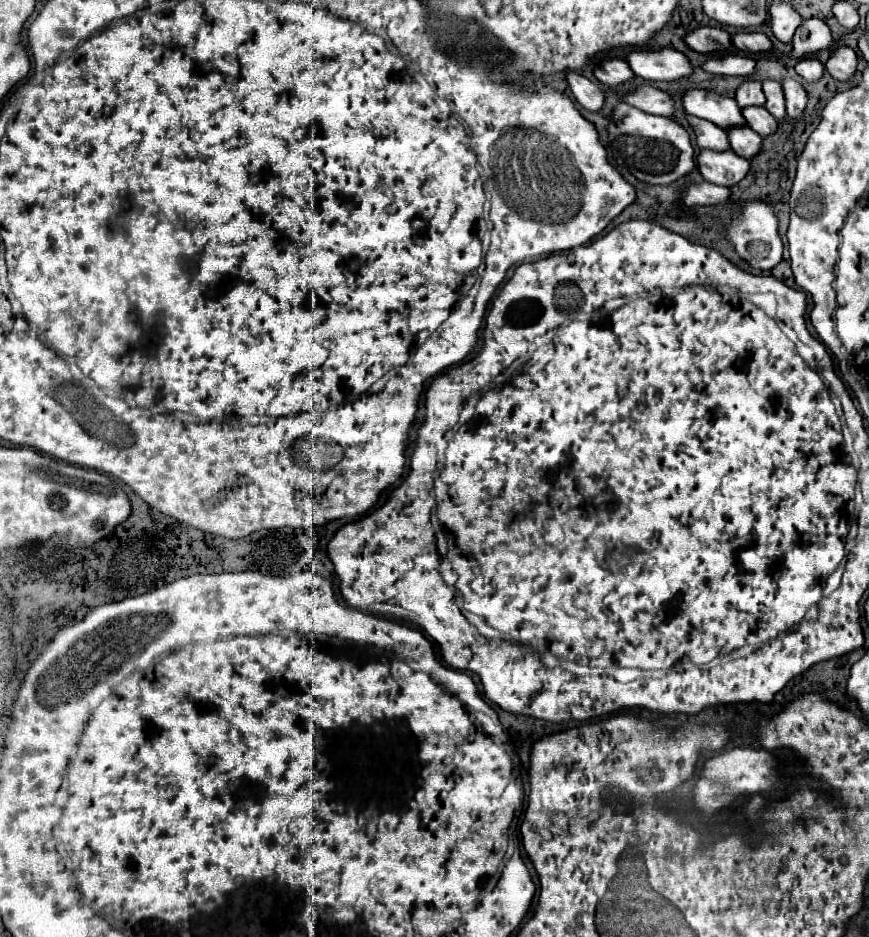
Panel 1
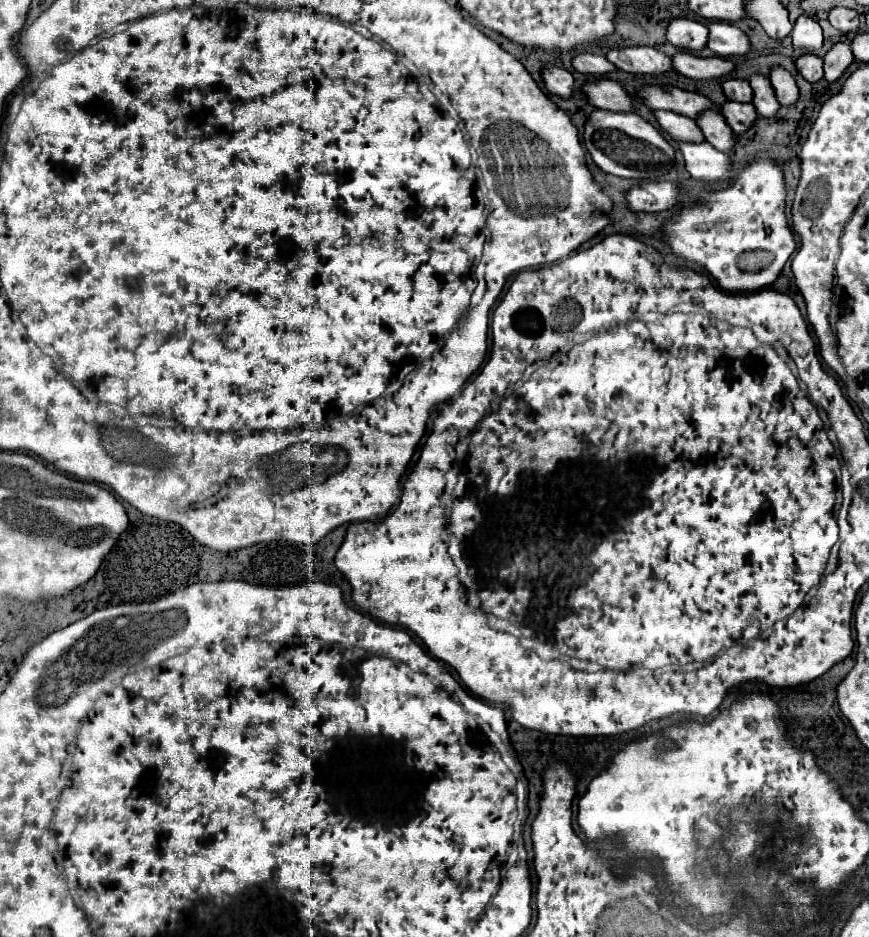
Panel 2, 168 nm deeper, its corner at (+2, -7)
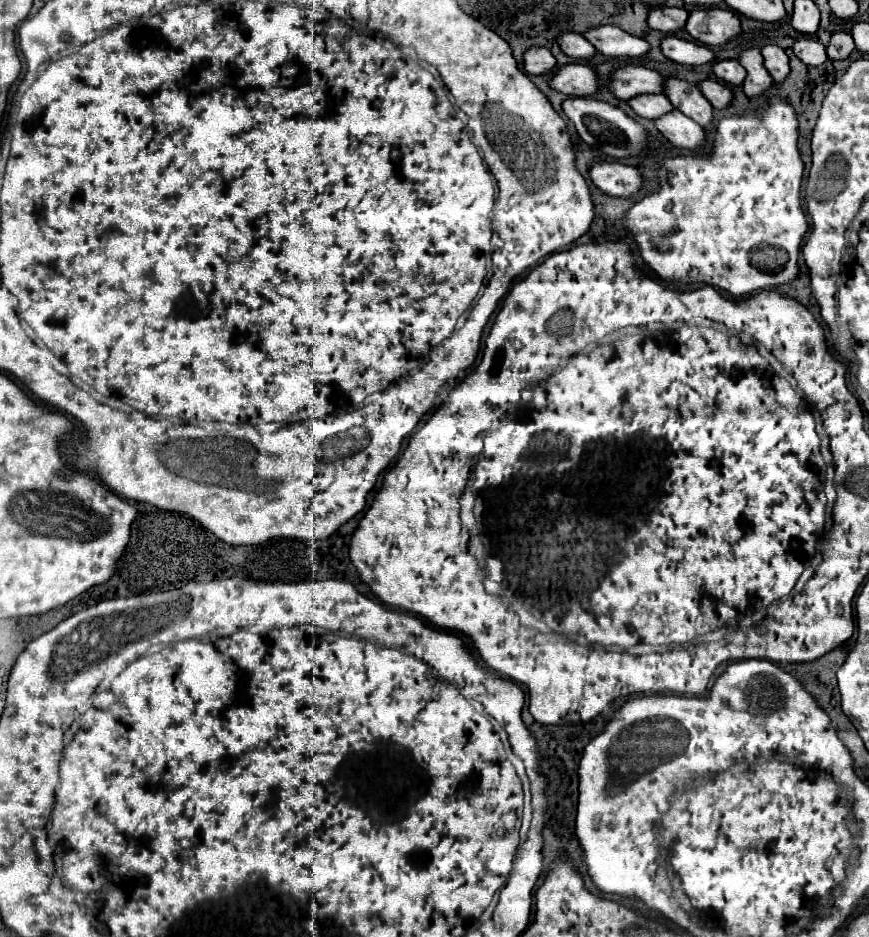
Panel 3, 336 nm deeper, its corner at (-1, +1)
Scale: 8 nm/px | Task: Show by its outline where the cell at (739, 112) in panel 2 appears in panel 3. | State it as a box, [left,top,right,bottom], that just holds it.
[697,80,733,110]

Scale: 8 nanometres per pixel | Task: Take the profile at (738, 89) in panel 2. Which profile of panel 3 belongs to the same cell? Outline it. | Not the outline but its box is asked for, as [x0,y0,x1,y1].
[711,60,745,86]

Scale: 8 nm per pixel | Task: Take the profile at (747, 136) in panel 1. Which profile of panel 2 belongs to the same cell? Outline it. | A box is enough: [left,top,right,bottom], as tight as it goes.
[698,112,736,152]

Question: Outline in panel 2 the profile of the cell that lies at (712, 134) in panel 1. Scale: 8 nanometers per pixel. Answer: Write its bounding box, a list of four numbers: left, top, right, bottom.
[654,110,706,144]

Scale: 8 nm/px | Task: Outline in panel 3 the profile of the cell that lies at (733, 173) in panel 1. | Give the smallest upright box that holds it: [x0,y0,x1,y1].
[655,110,705,150]

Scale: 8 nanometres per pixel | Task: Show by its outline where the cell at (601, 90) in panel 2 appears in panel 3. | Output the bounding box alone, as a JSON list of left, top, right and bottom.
[547,64,599,96]

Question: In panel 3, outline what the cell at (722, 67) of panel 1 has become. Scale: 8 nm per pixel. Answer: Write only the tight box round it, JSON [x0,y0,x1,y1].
[661,36,715,66]

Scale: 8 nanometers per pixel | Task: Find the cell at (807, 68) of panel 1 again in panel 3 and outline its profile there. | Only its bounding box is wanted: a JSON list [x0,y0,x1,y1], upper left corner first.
[793,38,827,66]

